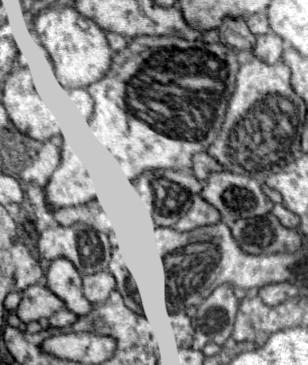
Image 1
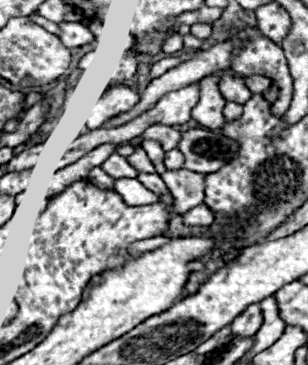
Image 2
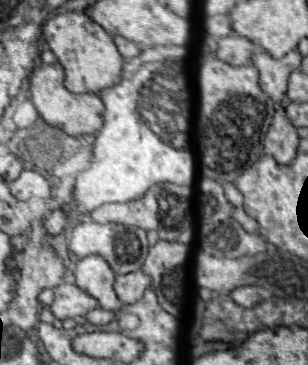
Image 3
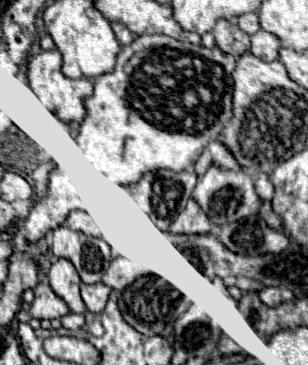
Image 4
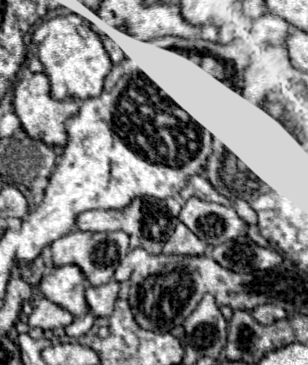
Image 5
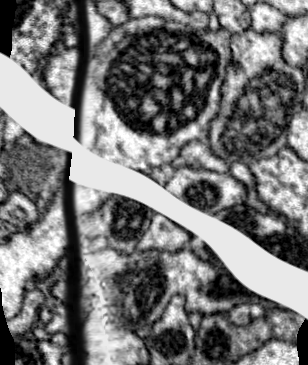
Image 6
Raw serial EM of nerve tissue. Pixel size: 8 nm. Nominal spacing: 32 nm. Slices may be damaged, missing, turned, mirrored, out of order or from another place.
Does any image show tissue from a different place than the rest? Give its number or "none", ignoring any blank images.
2

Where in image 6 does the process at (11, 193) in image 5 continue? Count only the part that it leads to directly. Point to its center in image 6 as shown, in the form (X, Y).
(20, 212)

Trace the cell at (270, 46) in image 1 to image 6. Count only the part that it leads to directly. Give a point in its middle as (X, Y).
(265, 18)

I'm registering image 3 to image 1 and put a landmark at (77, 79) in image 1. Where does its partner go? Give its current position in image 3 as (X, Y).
(86, 86)

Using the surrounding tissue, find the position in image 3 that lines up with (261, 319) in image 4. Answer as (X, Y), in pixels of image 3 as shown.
(236, 320)

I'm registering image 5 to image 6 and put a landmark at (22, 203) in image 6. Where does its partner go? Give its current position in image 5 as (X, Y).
(14, 196)

